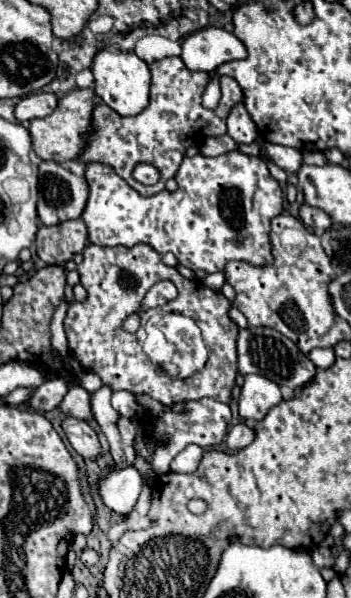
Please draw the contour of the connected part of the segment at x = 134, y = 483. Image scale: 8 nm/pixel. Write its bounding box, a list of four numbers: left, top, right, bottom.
[99,464,147,514]

